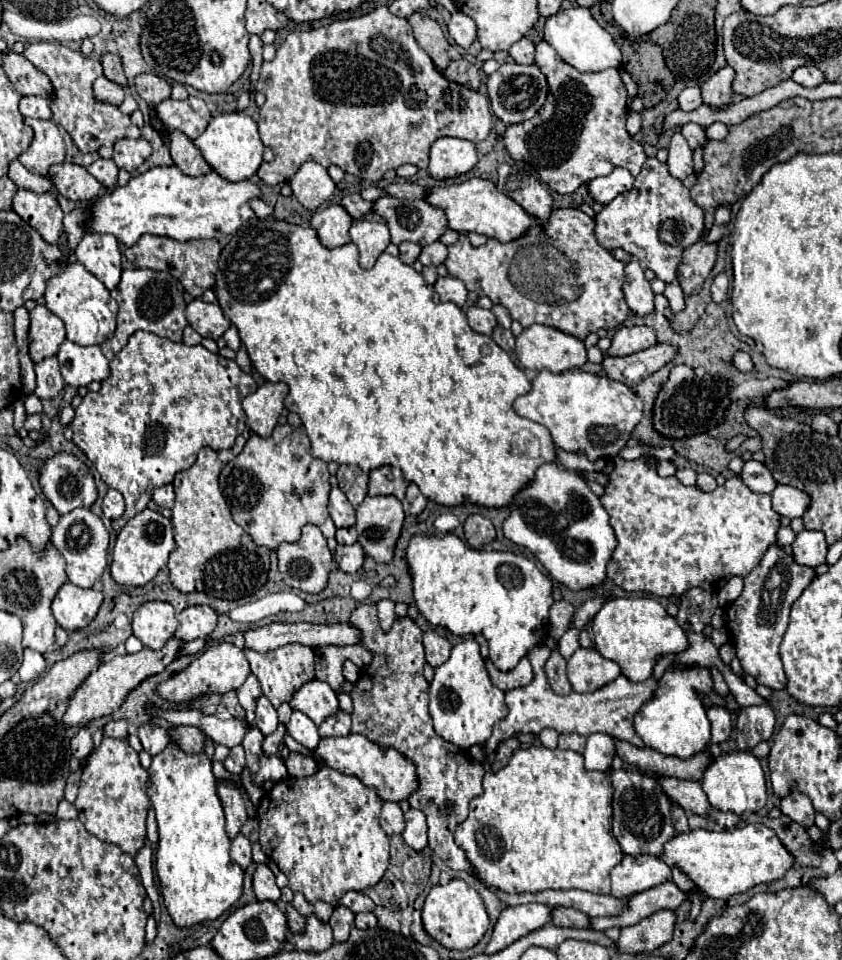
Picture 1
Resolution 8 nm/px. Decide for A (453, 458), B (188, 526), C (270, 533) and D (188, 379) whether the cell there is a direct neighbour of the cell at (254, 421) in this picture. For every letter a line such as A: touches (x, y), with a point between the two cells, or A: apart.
A: touches (287, 392)
B: apart
C: touches (266, 436)
D: touches (242, 406)

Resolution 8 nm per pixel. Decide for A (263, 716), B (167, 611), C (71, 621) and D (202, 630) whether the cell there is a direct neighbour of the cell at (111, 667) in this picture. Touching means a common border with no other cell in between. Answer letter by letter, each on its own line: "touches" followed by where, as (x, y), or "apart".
A: apart
B: touches (160, 647)
C: apart
D: touches (178, 639)

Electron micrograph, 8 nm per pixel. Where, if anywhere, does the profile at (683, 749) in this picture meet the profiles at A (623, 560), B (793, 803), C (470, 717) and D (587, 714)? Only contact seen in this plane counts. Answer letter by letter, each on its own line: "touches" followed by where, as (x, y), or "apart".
A: apart
B: apart
C: apart
D: touches (639, 710)

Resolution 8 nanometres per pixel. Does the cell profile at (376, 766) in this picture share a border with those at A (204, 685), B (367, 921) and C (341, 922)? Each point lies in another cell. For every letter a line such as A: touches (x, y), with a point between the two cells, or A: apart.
A: apart
B: apart
C: apart

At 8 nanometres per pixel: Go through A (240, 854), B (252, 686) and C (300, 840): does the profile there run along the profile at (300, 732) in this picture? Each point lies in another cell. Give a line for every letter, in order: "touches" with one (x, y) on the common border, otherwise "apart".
A: apart
B: apart
C: apart

